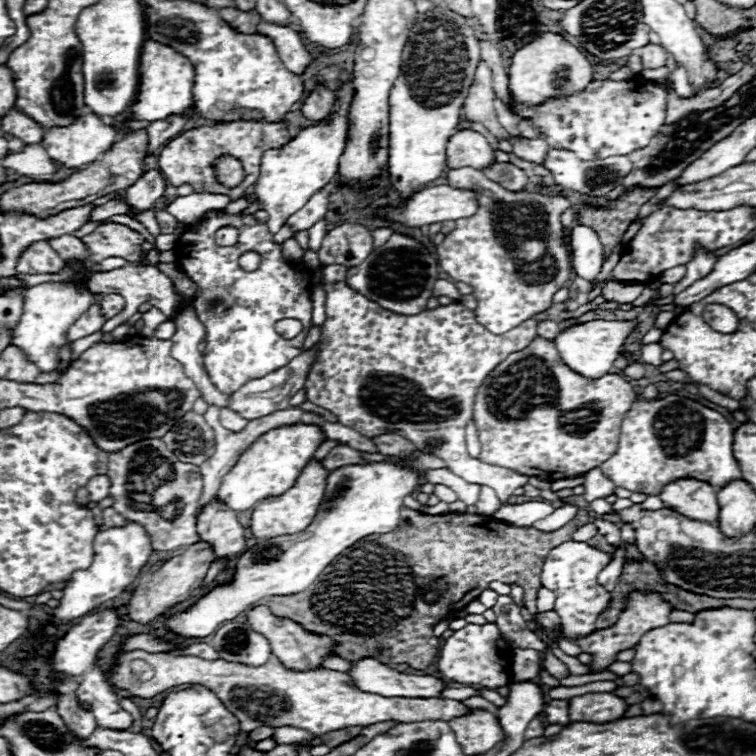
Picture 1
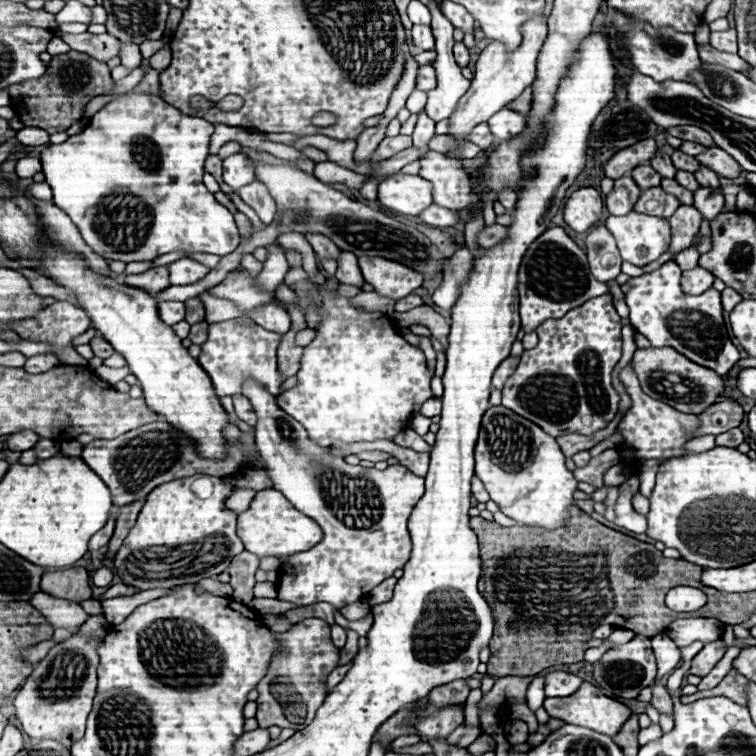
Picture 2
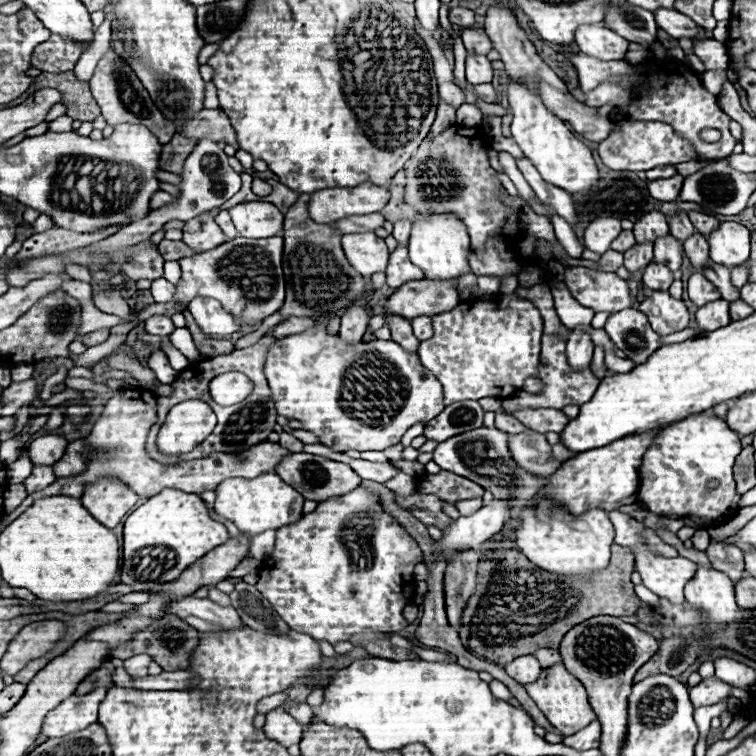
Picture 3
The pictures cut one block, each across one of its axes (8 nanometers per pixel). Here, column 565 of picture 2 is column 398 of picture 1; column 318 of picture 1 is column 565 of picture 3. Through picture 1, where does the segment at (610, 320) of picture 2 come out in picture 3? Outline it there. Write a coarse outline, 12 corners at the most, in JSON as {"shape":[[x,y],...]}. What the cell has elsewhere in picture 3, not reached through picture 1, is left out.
{"shape":[[542,336],[538,380],[542,394],[520,390],[502,406],[582,406],[600,378],[592,368],[572,370],[566,342]]}

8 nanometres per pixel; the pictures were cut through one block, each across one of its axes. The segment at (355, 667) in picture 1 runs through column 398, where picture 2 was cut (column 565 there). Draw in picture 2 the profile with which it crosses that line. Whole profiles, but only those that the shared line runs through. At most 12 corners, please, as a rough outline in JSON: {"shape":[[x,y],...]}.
{"shape":[[550,672],[544,690],[548,698],[574,694],[584,680],[570,672]]}

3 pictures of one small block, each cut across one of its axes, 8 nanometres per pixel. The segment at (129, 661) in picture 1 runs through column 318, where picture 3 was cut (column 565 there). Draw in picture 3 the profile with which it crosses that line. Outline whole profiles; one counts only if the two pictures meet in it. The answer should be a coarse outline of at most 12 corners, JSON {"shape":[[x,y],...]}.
{"shape":[[562,664],[526,684],[530,698],[564,736],[596,714],[582,682]]}

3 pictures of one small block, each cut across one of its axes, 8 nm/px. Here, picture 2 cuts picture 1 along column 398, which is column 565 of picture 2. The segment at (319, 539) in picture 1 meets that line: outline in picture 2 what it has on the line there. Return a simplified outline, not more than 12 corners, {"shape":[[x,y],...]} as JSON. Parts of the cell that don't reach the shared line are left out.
{"shape":[[504,406],[476,476],[506,516],[566,524],[578,482],[556,438]]}

